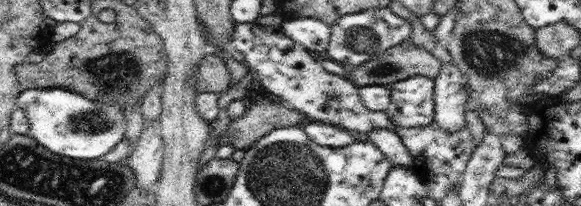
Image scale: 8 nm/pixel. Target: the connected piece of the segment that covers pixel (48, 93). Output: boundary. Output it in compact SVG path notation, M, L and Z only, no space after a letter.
M56 87L32 88L18 96L17 107L26 113L29 135L55 155L80 160L98 159L125 139L126 112L118 105L103 105L74 91Z

